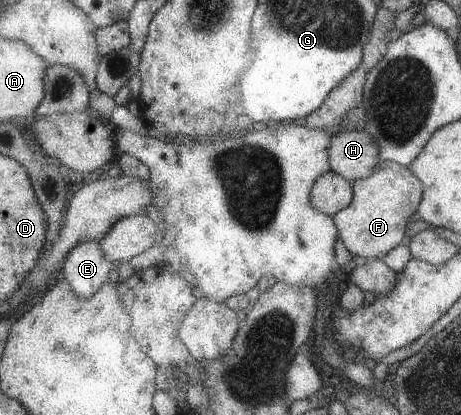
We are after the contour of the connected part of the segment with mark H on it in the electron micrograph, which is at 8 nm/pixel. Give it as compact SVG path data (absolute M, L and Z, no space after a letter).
M365 129L343 130L333 135L329 148L329 161L331 169L341 174L345 179L354 183L356 180L371 177L374 174L375 166L381 161L379 150L374 139Z

